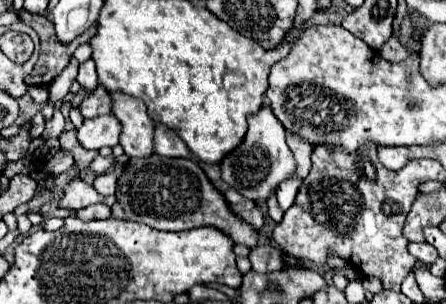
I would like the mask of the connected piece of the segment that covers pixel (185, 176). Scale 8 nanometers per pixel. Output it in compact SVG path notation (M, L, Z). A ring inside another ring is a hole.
M151 154L149 158L131 160L117 180L117 202L113 204L113 216L119 220L143 222L155 230L181 232L199 226L215 226L229 234L235 244L255 248L259 242L259 230L239 218L225 196L211 184L205 172L195 160L167 158Z

